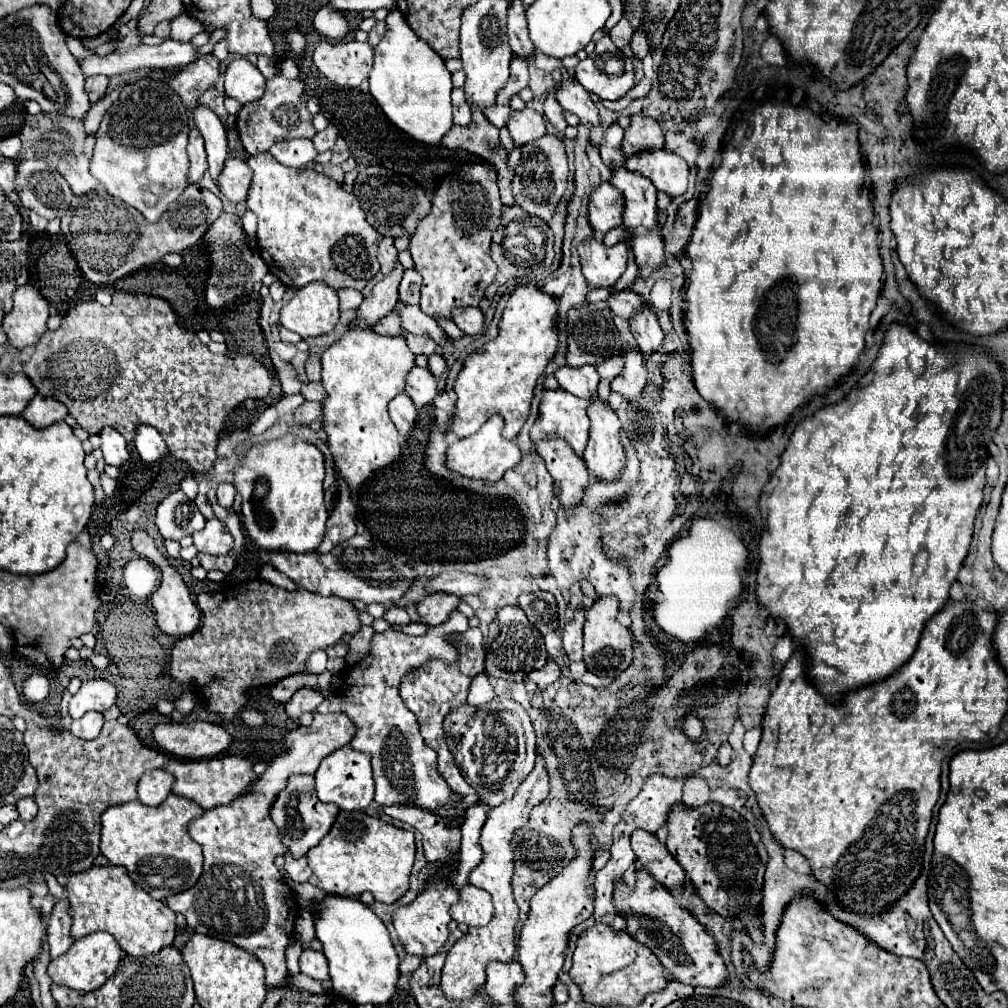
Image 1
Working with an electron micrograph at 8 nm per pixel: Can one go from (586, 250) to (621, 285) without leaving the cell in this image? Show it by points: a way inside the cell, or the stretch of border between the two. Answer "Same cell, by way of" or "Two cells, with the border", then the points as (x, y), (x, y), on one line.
Two cells, with the border (610, 288), (615, 286), (615, 283), (626, 271), (629, 255), (628, 248)

